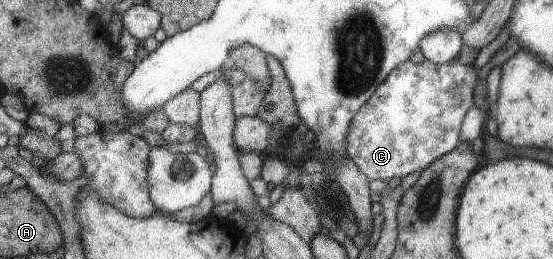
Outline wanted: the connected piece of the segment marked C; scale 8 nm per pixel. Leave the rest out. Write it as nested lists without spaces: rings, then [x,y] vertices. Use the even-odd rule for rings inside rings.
[[[427,59],[421,63],[407,60],[397,65],[352,121],[347,154],[370,181],[377,178],[388,181],[395,176],[403,179],[407,174],[422,172],[460,143],[464,116],[475,106],[473,90],[479,70],[474,63],[462,64],[458,59],[447,64],[435,64]]]

